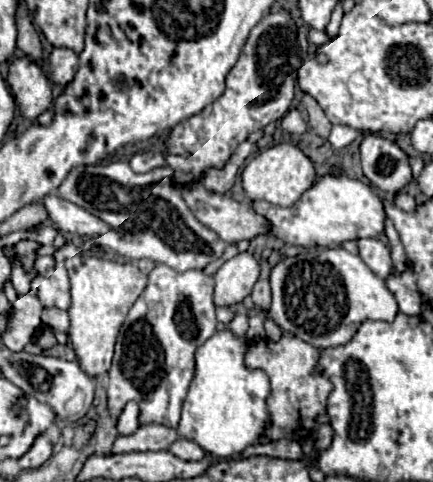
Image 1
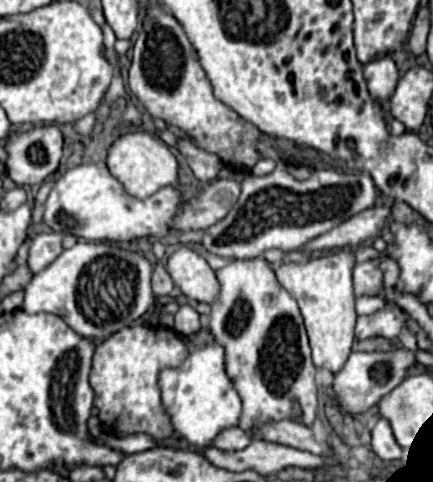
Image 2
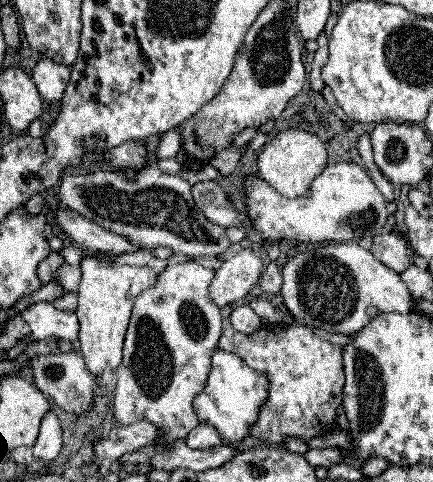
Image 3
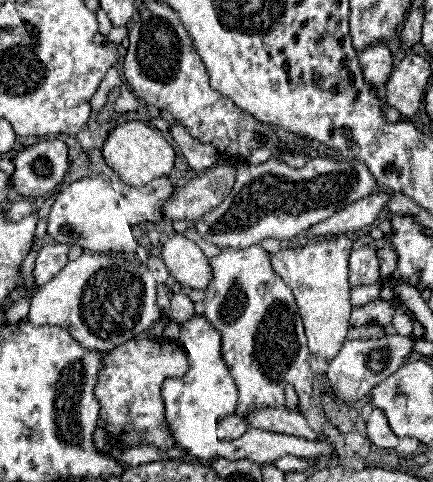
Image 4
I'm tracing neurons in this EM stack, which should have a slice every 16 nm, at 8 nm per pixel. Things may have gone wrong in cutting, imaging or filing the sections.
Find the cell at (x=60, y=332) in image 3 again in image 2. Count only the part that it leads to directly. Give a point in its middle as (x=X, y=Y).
(x=386, y=323)

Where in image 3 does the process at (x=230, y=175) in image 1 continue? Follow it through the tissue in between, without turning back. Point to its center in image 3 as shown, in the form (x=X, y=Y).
(x=227, y=162)

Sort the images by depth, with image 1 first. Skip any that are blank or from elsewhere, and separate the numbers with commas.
1, 4, 2, 3

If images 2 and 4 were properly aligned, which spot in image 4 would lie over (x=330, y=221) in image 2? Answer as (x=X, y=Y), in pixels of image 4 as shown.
(x=325, y=209)

